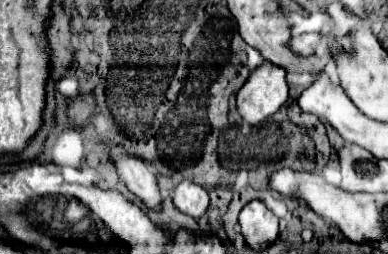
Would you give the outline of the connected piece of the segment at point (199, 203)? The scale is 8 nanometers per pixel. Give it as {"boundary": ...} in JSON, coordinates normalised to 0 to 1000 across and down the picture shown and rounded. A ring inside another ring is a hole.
{"boundary":[[[474,705],[448,744],[448,807],[469,839],[479,839],[500,862],[515,862],[526,846],[526,831],[536,823],[536,760],[510,720]]]}

